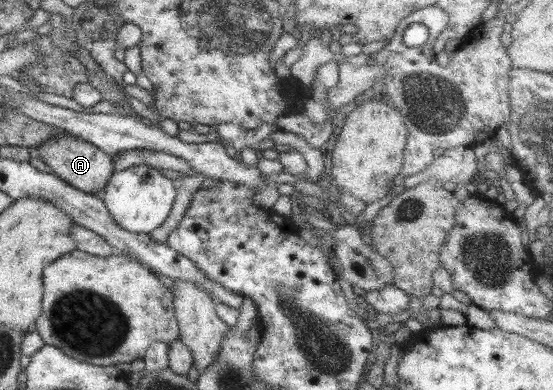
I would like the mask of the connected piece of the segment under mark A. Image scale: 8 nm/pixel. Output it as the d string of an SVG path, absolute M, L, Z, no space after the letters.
M59 134L39 142L35 148L40 160L55 173L55 176L86 194L95 195L102 191L108 177L114 172L112 158L81 138Z

